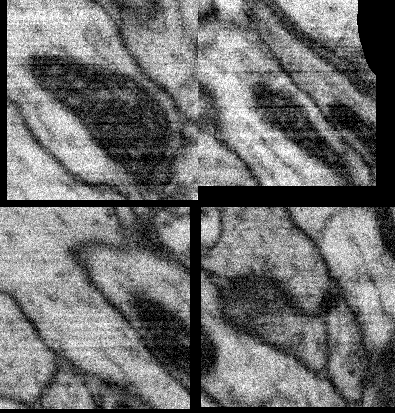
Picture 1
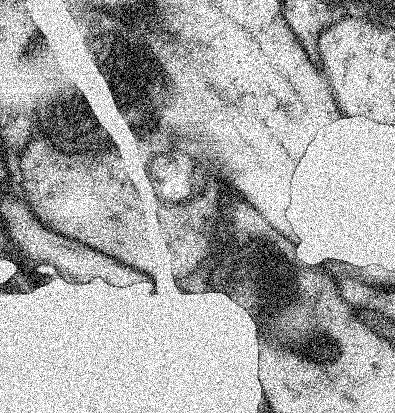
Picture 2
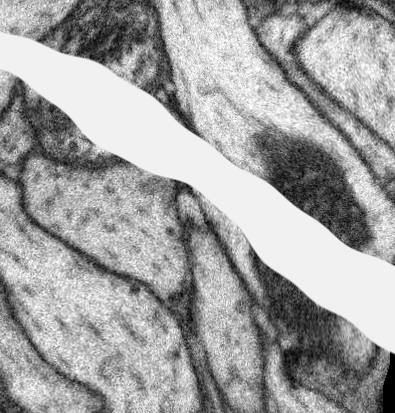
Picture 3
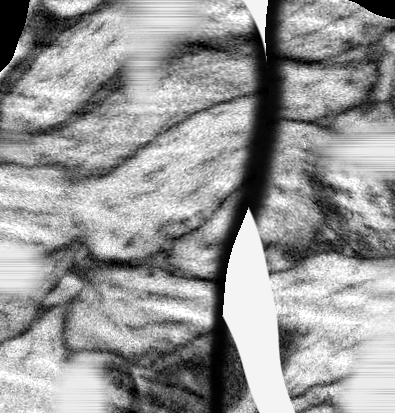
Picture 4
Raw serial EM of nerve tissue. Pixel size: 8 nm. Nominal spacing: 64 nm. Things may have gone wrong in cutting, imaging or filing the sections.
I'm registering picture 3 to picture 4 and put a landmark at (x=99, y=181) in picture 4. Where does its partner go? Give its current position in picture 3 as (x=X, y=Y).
(x=116, y=396)

